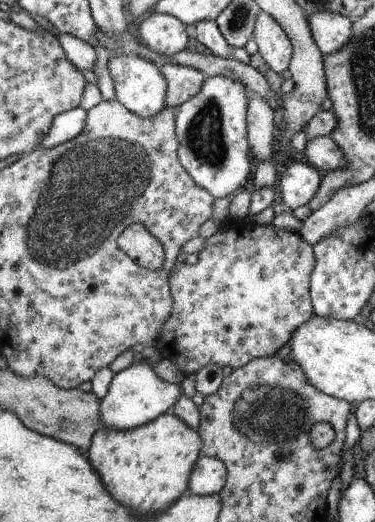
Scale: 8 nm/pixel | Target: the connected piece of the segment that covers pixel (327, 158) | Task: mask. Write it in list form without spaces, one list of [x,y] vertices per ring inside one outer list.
[[[331,136],[308,140],[304,158],[323,174],[336,172],[336,170],[348,170],[348,160],[346,160],[344,152],[340,152]]]

